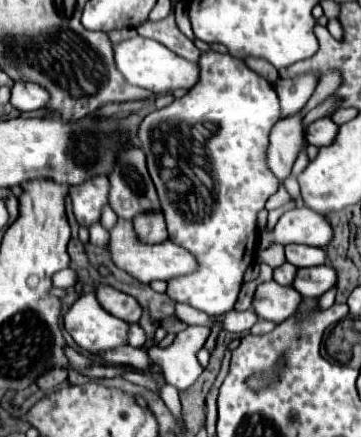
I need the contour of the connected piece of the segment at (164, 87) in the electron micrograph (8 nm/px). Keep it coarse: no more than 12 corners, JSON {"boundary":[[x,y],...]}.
{"boundary":[[140,35],[114,45],[126,83],[190,89],[198,65]]}

